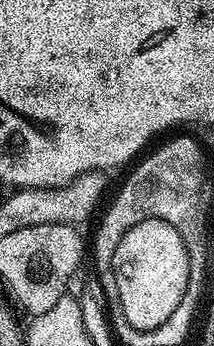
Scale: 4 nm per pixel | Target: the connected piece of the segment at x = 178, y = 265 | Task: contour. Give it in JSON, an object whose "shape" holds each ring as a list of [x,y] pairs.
{"shape":[[[142,220],[142,224],[134,224],[134,228],[118,240],[118,248],[112,257],[110,282],[118,288],[118,300],[126,324],[135,330],[156,330],[166,324],[186,292],[189,276],[186,244],[178,228],[166,224],[166,220]]]}

